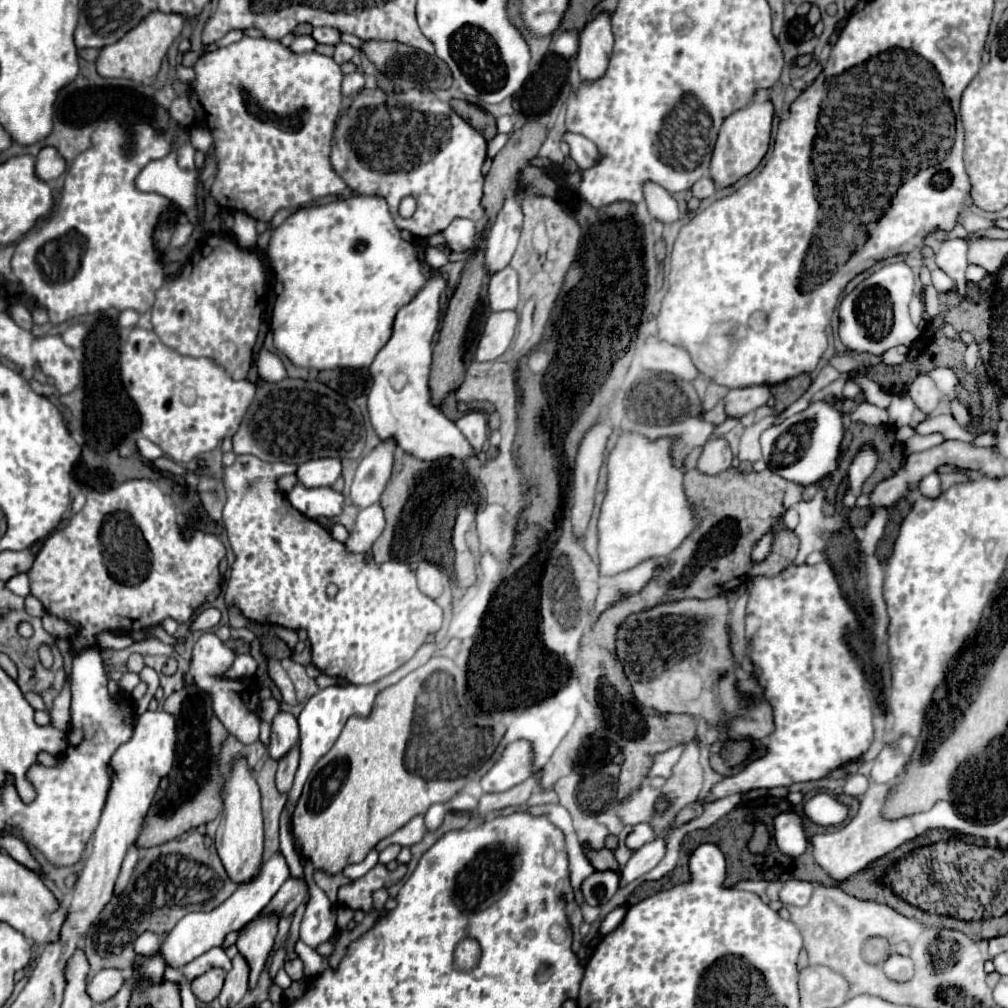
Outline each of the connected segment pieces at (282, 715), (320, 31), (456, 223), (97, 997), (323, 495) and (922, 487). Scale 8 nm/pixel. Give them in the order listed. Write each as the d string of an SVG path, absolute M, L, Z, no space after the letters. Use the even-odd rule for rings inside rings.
M279 711L271 725L271 743L269 743L269 757L281 761L299 741L297 719L285 711Z
M317 27L317 29L313 29L311 37L321 45L335 45L335 43L339 43L341 35L335 29L329 29L329 27Z
M453 219L451 225L443 231L447 247L457 253L465 253L473 247L477 235L477 223L471 219Z
M103 969L99 971L93 979L89 979L87 983L87 993L89 997L99 1003L99 1001L107 1001L111 999L121 987L123 987L123 973L117 969Z
M295 485L287 493L287 501L305 517L335 517L341 513L343 495L333 491L331 487L323 489L305 489L303 485Z
M929 475L929 477L925 477L921 483L919 483L919 491L925 495L925 497L929 497L929 499L935 499L935 497L939 497L939 493L941 493L941 481L939 481L939 477L935 477L935 475Z

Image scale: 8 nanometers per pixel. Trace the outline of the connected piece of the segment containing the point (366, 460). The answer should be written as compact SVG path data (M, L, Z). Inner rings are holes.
M385 441L379 447L375 447L367 457L363 457L363 461L359 463L351 485L351 501L357 509L365 509L367 505L379 501L385 483L391 475L393 453L395 445L391 441Z

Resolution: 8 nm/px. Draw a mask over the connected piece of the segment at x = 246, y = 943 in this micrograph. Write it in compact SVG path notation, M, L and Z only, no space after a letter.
M263 915L253 919L247 929L237 939L237 949L247 957L247 965L251 965L251 977L249 977L249 989L253 989L259 981L259 975L265 967L267 955L273 947L275 935L277 935L277 917Z

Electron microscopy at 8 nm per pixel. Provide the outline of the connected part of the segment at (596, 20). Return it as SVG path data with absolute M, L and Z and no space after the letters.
M609 11L597 13L579 33L579 51L575 61L583 81L595 81L607 69L613 51L613 33L609 17Z

